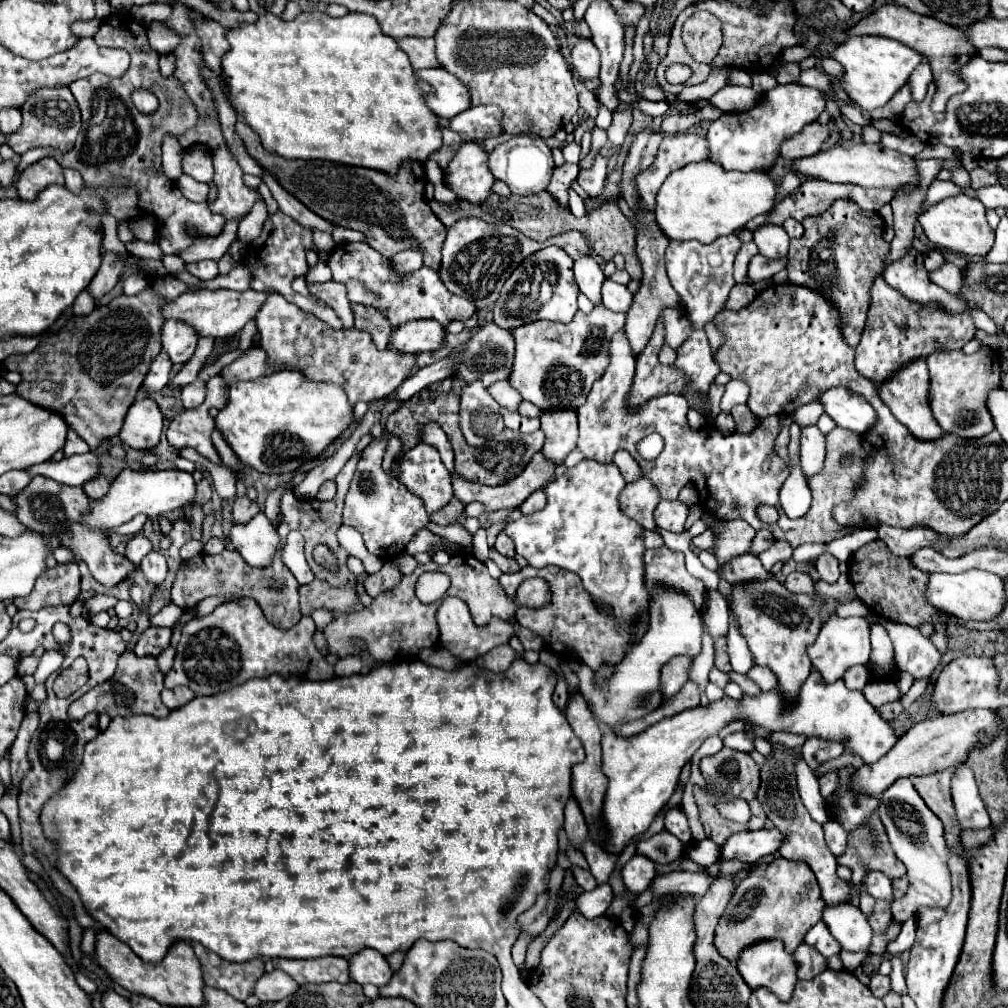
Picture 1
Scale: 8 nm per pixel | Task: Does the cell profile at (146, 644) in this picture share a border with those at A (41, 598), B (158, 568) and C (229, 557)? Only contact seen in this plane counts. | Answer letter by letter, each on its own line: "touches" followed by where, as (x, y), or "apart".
A: apart
B: apart
C: apart

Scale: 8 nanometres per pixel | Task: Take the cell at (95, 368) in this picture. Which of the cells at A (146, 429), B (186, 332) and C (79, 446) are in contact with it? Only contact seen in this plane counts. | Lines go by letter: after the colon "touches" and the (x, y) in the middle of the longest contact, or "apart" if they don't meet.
A: touches (126, 414)
B: touches (161, 334)
C: touches (81, 438)

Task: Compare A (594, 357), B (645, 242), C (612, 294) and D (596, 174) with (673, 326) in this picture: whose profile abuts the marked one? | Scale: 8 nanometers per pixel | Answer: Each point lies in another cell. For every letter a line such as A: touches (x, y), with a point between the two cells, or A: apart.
A: apart
B: touches (669, 306)
C: apart
D: apart

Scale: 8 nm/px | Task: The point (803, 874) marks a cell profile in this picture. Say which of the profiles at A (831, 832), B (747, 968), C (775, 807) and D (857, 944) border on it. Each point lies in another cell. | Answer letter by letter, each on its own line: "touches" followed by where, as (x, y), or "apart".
A: apart
B: touches (763, 941)
C: touches (812, 873)
D: touches (822, 912)

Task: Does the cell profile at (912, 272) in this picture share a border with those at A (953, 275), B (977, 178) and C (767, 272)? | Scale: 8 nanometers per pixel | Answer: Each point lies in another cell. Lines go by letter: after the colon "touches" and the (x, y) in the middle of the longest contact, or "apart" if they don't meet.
A: touches (940, 286)
B: apart
C: apart

